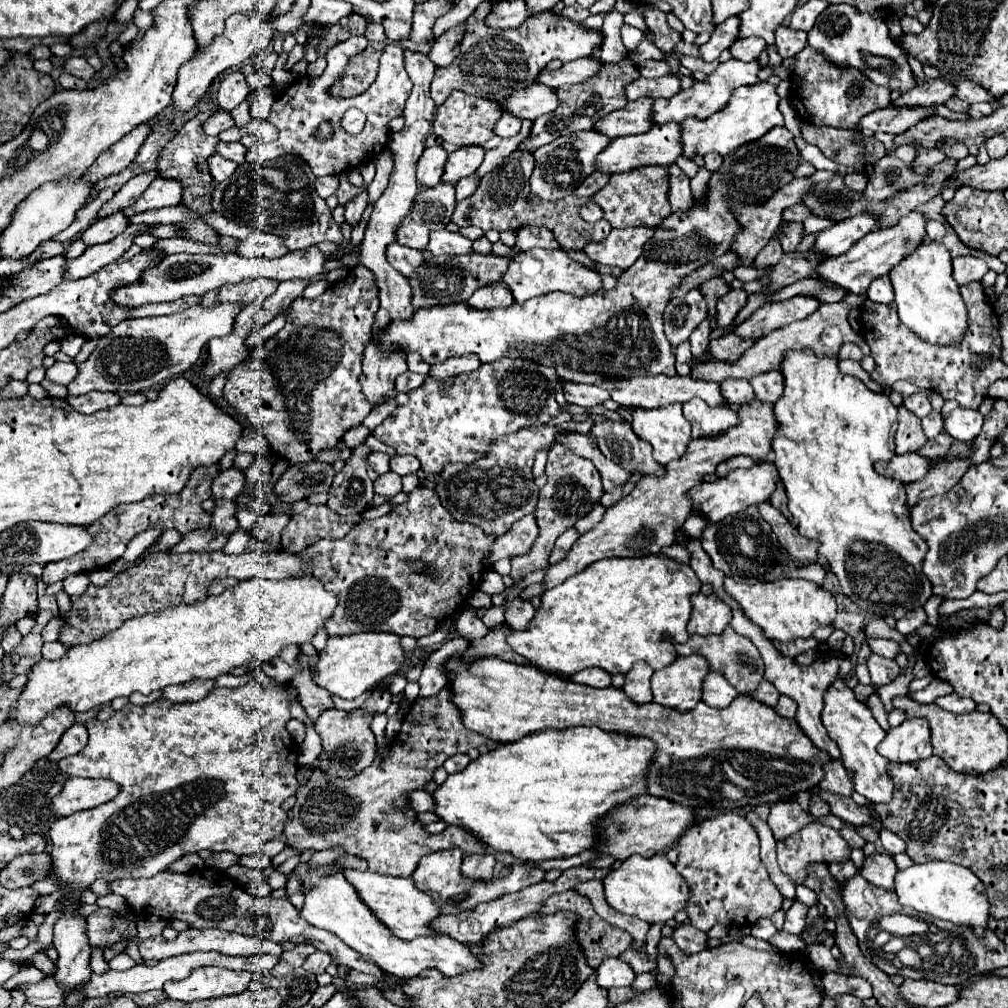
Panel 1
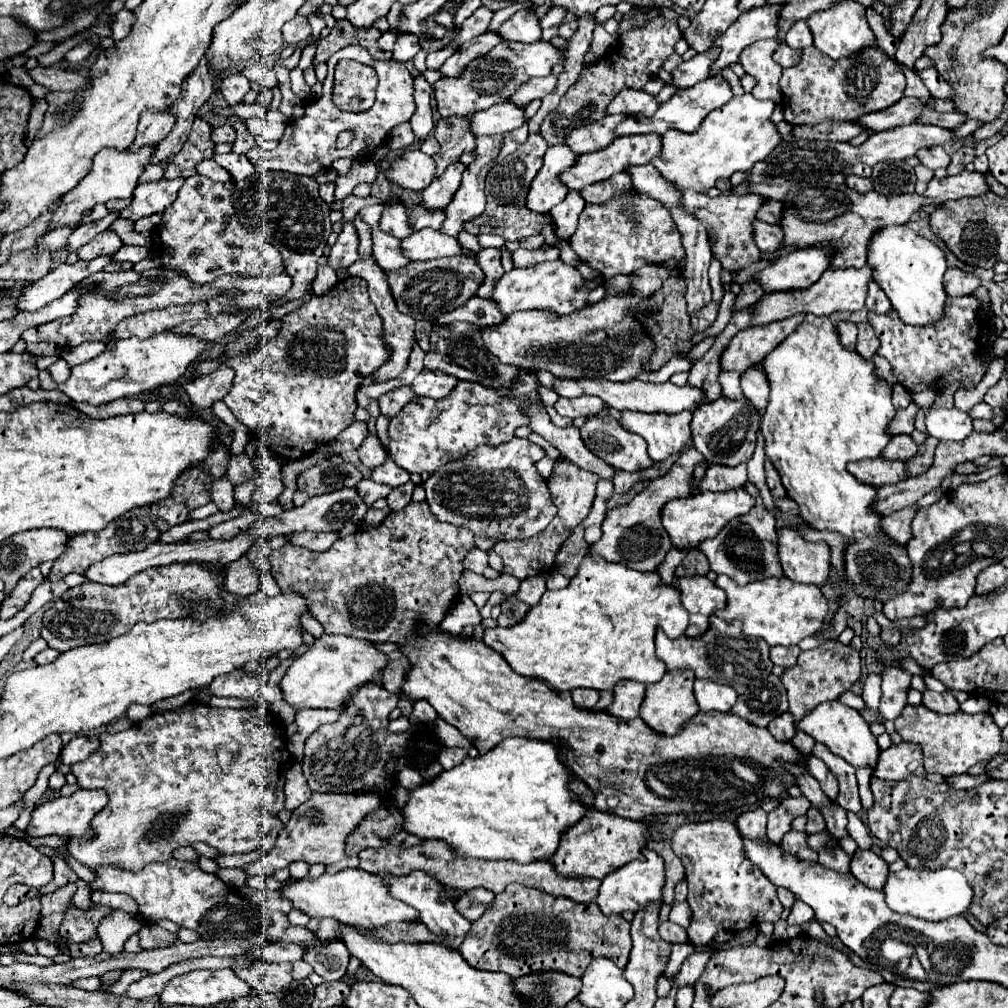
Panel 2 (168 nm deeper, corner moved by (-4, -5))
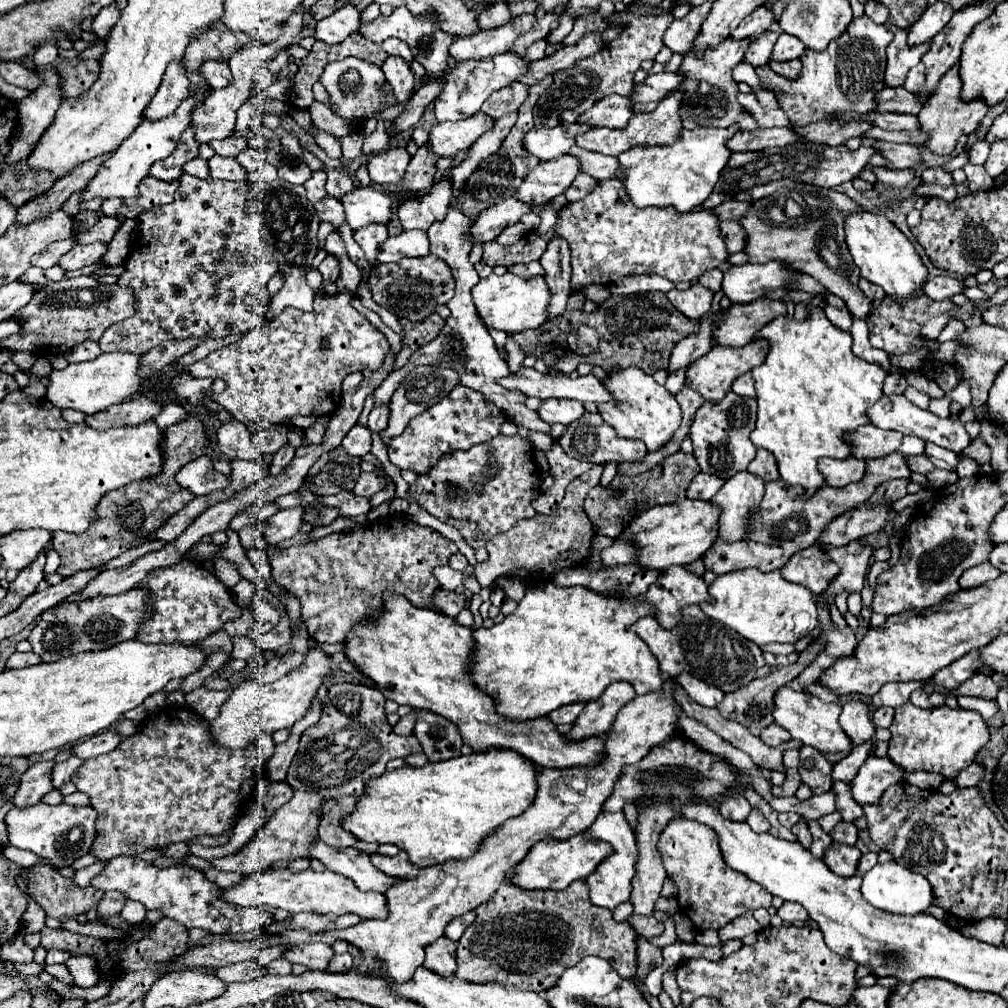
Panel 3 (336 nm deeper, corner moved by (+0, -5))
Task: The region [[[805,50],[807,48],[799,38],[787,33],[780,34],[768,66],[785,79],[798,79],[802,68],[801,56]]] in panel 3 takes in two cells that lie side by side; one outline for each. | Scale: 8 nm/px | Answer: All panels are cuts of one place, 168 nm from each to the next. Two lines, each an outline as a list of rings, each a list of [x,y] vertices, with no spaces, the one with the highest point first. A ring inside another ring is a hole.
[[[783,33],[777,37],[771,59],[778,63],[785,63],[787,60],[801,59],[802,53],[807,50],[799,38]]]
[[[771,59],[768,66],[785,79],[798,79],[802,68],[801,59],[787,60],[785,63],[778,63]]]

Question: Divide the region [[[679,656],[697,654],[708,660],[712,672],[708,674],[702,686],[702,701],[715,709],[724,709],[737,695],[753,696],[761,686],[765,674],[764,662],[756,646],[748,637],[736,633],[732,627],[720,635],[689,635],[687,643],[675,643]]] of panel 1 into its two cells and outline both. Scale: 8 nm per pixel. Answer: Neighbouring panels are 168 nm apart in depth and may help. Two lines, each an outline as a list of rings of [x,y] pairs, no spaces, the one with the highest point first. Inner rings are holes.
[[[726,627],[726,630],[720,635],[689,635],[687,643],[675,643],[676,652],[679,656],[697,654],[708,660],[713,671],[722,672],[726,679],[739,695],[753,696],[753,693],[761,686],[765,674],[764,662],[757,651],[756,646],[748,637],[743,637],[736,633],[732,627]]]
[[[712,671],[702,686],[702,701],[715,709],[724,709],[739,695],[722,672]]]

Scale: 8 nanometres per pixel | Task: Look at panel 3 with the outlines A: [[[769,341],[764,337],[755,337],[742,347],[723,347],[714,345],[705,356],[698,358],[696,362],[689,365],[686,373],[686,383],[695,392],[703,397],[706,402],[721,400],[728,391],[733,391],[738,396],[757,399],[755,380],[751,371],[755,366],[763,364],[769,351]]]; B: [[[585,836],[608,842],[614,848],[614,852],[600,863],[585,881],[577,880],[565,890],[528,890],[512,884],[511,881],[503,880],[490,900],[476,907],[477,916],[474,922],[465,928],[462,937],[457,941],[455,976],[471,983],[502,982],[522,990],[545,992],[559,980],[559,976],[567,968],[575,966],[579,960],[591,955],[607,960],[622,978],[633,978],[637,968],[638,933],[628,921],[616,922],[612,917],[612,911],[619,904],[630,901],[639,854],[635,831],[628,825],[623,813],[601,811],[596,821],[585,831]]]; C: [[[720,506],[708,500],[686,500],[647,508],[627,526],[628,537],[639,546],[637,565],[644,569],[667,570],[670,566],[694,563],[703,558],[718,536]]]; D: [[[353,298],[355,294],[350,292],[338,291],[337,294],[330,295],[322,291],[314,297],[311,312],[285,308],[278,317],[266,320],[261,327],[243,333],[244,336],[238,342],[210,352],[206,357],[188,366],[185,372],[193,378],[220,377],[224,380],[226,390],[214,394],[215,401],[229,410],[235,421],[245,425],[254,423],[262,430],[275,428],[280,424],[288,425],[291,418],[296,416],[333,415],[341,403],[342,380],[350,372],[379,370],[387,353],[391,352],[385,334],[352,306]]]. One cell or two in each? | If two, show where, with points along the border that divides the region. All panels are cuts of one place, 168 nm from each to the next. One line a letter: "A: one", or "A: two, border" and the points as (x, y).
A: two, border (750, 372), (742, 373), (731, 384), (731, 390)
B: two, border (585, 881), (589, 900), (611, 911)
C: one
D: one

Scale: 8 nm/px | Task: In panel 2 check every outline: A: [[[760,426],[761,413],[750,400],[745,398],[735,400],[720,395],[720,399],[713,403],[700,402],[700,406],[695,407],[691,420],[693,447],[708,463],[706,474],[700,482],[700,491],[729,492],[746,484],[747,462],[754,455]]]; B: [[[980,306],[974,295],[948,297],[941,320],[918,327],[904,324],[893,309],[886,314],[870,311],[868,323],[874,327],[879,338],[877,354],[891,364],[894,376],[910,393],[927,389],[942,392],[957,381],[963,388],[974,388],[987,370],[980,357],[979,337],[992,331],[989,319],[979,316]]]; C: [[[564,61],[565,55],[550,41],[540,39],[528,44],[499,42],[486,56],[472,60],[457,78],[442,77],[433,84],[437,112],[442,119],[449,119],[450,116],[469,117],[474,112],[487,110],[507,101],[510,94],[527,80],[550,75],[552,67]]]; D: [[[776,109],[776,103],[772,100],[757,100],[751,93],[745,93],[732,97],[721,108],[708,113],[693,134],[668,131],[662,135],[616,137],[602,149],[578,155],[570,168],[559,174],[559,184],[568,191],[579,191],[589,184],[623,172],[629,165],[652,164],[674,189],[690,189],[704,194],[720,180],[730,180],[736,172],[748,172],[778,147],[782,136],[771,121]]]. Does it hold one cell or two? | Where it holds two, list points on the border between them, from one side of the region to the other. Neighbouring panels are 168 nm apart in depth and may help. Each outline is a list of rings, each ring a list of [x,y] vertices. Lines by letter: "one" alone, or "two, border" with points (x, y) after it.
A: two, border (746, 463), (742, 462), (733, 466), (719, 463), (708, 464)
B: one
C: one
D: two, border (661, 135), (658, 153), (649, 163)

